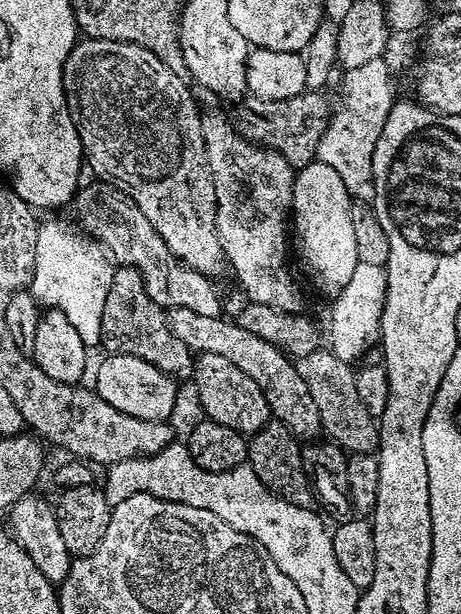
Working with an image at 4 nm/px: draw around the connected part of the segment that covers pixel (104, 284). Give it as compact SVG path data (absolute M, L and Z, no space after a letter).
M43 224L38 230L36 239L36 267L34 268L34 278L28 286L28 292L39 306L59 309L76 327L76 332L80 334L80 339L84 339L87 347L97 346L102 339L100 323L104 315L104 299L108 299L108 291L112 287L112 275L115 266L112 264L107 252L99 242L85 232L77 233L74 229L69 229L66 225L46 225Z

